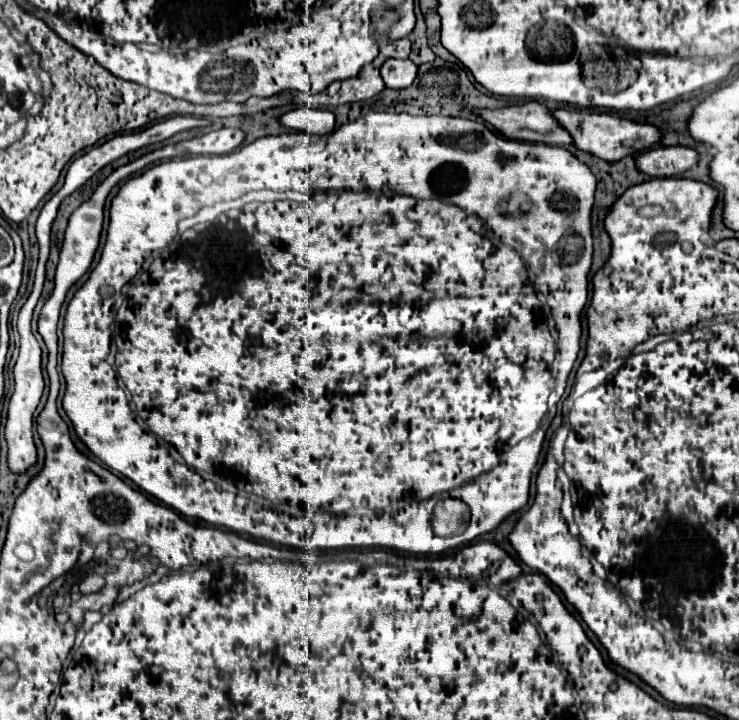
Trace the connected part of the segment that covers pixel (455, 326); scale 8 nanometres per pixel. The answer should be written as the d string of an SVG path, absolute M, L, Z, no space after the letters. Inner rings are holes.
M371 111L371 112L368 112L368 113L367 113L367 114L365 114L365 115L364 115L364 117L360 117L360 119L358 119L358 121L354 121L354 123L346 123L346 125L342 125L342 127L340 127L340 129L336 129L336 131L332 131L332 133L328 133L328 135L308 135L308 133L304 133L304 131L297 131L297 132L289 132L289 133L288 133L288 135L278 135L278 137L264 137L264 139L258 139L258 141L254 141L254 143L250 143L250 145L244 145L244 147L240 147L240 149L236 149L236 151L232 151L232 153L228 153L228 155L186 155L186 157L174 157L174 158L172 158L172 159L170 159L170 160L167 160L167 161L162 161L162 162L161 162L161 163L158 163L158 165L154 165L154 167L150 167L150 169L146 169L146 171L144 171L144 173L140 173L140 175L136 175L136 177L132 177L132 179L128 179L128 181L126 181L126 183L124 183L124 185L122 185L122 187L120 187L120 191L118 191L118 193L116 193L116 197L114 197L114 199L112 199L112 205L110 205L110 223L108 223L108 231L106 231L106 243L104 243L104 249L102 249L102 257L100 257L100 261L98 261L98 265L96 265L96 267L94 267L94 271L92 271L92 273L90 273L90 277L88 277L88 281L86 281L86 283L84 283L84 285L82 285L82 287L80 287L80 289L78 289L78 291L76 291L76 293L74 293L74 297L72 297L72 301L70 301L70 303L68 303L68 309L66 309L66 315L64 315L64 329L62 329L62 335L64 335L64 345L62 345L62 375L64 375L64 379L66 379L66 393L64 393L64 401L62 401L62 405L64 405L64 409L66 409L66 415L68 415L68 417L70 417L70 421L72 421L72 425L74 425L74 429L76 429L76 433L78 433L78 437L80 437L80 439L82 439L82 443L84 443L84 445L86 445L86 447L88 447L88 449L90 449L90 451L92 451L92 453L94 453L94 455L96 455L96 457L98 457L98 459L100 459L100 461L102 461L102 463L104 463L104 465L106 465L106 467L108 467L108 469L112 469L112 471L116 471L116 473L120 473L120 475L124 475L124 477L126 477L126 479L130 479L130 481L132 481L132 483L134 483L134 485L138 485L138 487L140 487L140 489L142 489L142 491L146 491L146 493L148 493L148 495L152 495L152 497L156 497L156 499L158 499L158 501L162 501L162 503L166 503L166 505L170 505L170 507L172 507L172 509L174 509L174 511L178 511L178 513L182 513L182 516L185 516L185 517L196 517L196 519L204 519L204 522L206 522L206 523L207 523L207 524L209 524L209 525L211 525L211 524L212 524L212 525L213 525L213 526L215 526L215 527L226 527L226 529L230 529L230 531L236 531L236 533L246 533L246 535L247 535L247 536L250 536L250 537L253 537L253 538L255 538L255 539L260 539L260 540L263 540L263 539L264 539L264 540L265 540L265 541L266 541L266 542L269 542L269 543L272 543L272 544L275 544L275 545L278 545L278 546L281 546L281 547L292 547L292 548L295 548L295 549L342 549L342 547L347 547L347 548L358 548L358 549L370 549L370 548L372 548L372 547L390 547L390 549L398 549L398 551L404 551L404 553L414 553L414 555L438 555L438 553L444 553L444 551L448 551L448 549L454 549L454 547L460 547L460 545L464 545L464 543L470 543L470 541L472 541L472 539L476 539L476 537L480 537L480 535L484 535L484 533L490 533L490 531L492 531L492 529L496 529L496 527L498 527L498 525L500 525L500 523L502 523L502 521L504 521L504 519L506 519L506 517L508 517L508 515L510 515L510 513L514 513L514 511L518 511L518 509L522 509L522 507L524 507L524 505L526 505L526 503L528 503L528 489L530 489L530 475L532 475L532 469L534 469L534 465L536 465L536 461L538 461L538 455L540 455L540 449L542 449L542 441L544 441L544 435L546 435L546 429L548 429L548 428L549 428L549 427L550 427L550 424L551 424L551 421L552 421L552 419L553 419L553 417L554 417L554 416L555 416L555 414L556 414L556 407L557 407L557 404L558 404L558 402L559 402L559 401L560 401L560 400L561 400L561 397L562 397L562 395L563 395L563 393L564 393L564 391L565 391L565 388L566 388L566 385L567 385L567 384L566 384L566 383L567 383L567 379L568 379L568 376L569 376L569 374L570 374L570 372L571 372L571 371L572 371L572 369L573 369L573 366L574 366L574 363L575 363L575 361L576 361L576 359L577 359L577 356L578 356L578 353L579 353L579 350L580 350L580 341L579 341L579 339L580 339L580 336L581 336L581 323L580 323L580 316L581 316L581 313L580 313L580 311L582 311L582 309L584 309L584 303L586 303L586 297L588 297L588 291L586 291L586 287L588 287L588 271L590 271L590 265L592 265L592 235L590 235L590 211L592 211L592 203L594 203L594 191L596 191L596 179L594 179L594 175L592 175L592 171L590 171L590 169L588 169L588 167L586 167L586 165L584 165L584 163L582 163L582 161L578 161L578 159L576 159L576 157L574 157L574 155L572 155L572 153L570 153L570 151L568 151L568 149L564 149L564 147L558 147L558 145L540 145L540 143L524 143L524 141L512 141L512 139L506 139L506 137L502 137L502 135L496 135L496 133L494 133L494 131L490 131L490 129L488 129L488 127L486 127L486 125L484 125L484 123L480 123L480 121L472 121L472 119L464 119L464 117L442 117L442 115L432 115L432 117L412 117L412 115L406 115L406 113L400 113L400 115L396 115L396 113L394 113L394 111L385 111L385 112L373 112L373 111ZM398 195L402 195L402 197L404 197L404 201L392 201L392 199L394 199L394 197L398 197ZM502 203L508 203L508 205L510 205L510 211L508 211L508 209L506 209L506 211L502 211L502 207L500 207L500 205L502 205ZM186 217L187 217L187 229L188 229L188 228L190 228L190 225L191 225L191 226L193 226L193 225L194 225L194 221L195 221L195 228L197 228L197 226L201 226L201 225L203 225L203 224L204 224L204 225L205 225L205 228L204 228L204 225L203 225L203 231L204 231L204 233L200 233L200 235L198 235L198 237L196 237L196 239L192 239L192 241L184 241L184 243L180 243L180 245L178 245L178 249L176 249L176 251L164 251L164 253L162 253L162 255L160 255L160 257L158 257L158 259L156 259L156 261L154 261L154 263L152 263L152 265L150 265L150 269L148 269L148 271L144 271L144 273L142 273L142 275L140 275L140 277L138 277L138 281L136 281L136 283L134 283L134 285L132 285L132 287L130 287L130 291L132 291L132 289L134 289L134 287L136 287L136 285L138 285L138 287L142 287L142 285L144 285L144 287L142 287L142 293L138 293L138 295L136 295L136 297L132 297L132 299L130 299L130 295L132 295L132 293L128 293L128 295L126 295L126 301L124 301L124 305L122 305L122 307L120 307L120 309L118 309L118 315L116 315L116 321L118 321L118 327L120 327L120 335L118 335L118 337L116 337L116 345L118 345L118 353L116 353L116 371L118 371L118 375L120 375L120 377L122 377L122 381L124 381L124 385L126 385L126 387L128 387L128 391L130 391L130 395L132 395L132 403L134 403L134 405L136 405L136 407L138 407L138 415L140 415L140 417L142 417L142 419L144 419L144 423L146 423L146 425L148 425L148 429L150 429L150 431L142 431L142 427L140 427L140 425L138 425L138 423L136 423L136 417L132 417L132 409L130 409L130 405L128 405L128 399L124 399L124 391L122 391L122 389L120 389L120 387L118 387L118 385L116 385L116 371L114 371L114 369L112 369L112 365L110 365L110 363L108 363L108 361L106 361L106 359L108 359L108 353L110 353L110 343L112 343L112 335L110 335L110 323L112 323L112 305L114 305L114 303L116 303L116 299L118 299L118 297L120 297L120 291L122 291L122 287L124 287L124 285L126 285L126 283L128 283L128 281L130 281L130 279L132 279L132 277L134 277L134 275L136 275L136 273L138 273L138 271L140 271L140 265L142 265L142 263L144 263L144 259L148 259L148 257L150 257L150 253L152 253L152 251L156 251L156 249L162 249L162 247L164 247L164 245L168 245L168 243L170 243L170 241L172 241L172 239L174 239L174 235L176 235L176 225L178 225L178 221L180 221L180 219L186 219ZM528 269L530 269L530 271L532 271L532 273L534 273L534 277L536 277L536 289L540 289L540 293L542 293L542 295L544 295L544 299L546 299L546 305L548 305L548 307L550 307L550 315L552 315L552 319L554 319L554 321L555 321L555 324L556 324L556 334L557 334L557 337L556 337L556 339L554 339L554 337L552 337L552 335L550 335L550 333L551 333L551 331L550 331L550 327L548 327L548 313L544 313L544 307L542 307L542 303L540 303L540 299L538 299L538 297L536 297L536 289L534 289L534 285L532 285L532 283L530 283L530 279L528 279ZM446 497L454 497L454 499L460 499L460 501L464 501L464 503L466 503L466 505L468 505L468 507L470 507L470 523L468 523L468 527L466 527L466 531L464 531L464 533L462 533L462 535L458 535L458 537L436 537L436 535L434 535L434 531L432 531L432 525L430 525L430 517L432 517L432 509L434 509L434 505L436 505L436 503L438 503L438 501L440 501L440 499L446 499Z

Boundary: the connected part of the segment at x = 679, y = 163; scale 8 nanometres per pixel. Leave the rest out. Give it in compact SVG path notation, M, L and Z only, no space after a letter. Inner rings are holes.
M658 147L636 157L636 169L650 177L682 175L696 163L698 155L690 147Z

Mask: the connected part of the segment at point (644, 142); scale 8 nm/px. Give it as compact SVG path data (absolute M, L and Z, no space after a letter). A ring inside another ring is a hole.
M552 107L550 113L556 117L556 121L560 121L560 125L564 125L564 129L568 129L568 133L572 133L572 141L576 149L592 153L604 161L620 161L622 157L650 149L660 141L660 131L656 127L634 123L610 113L586 113L586 111L568 111L568 109L552 109Z

